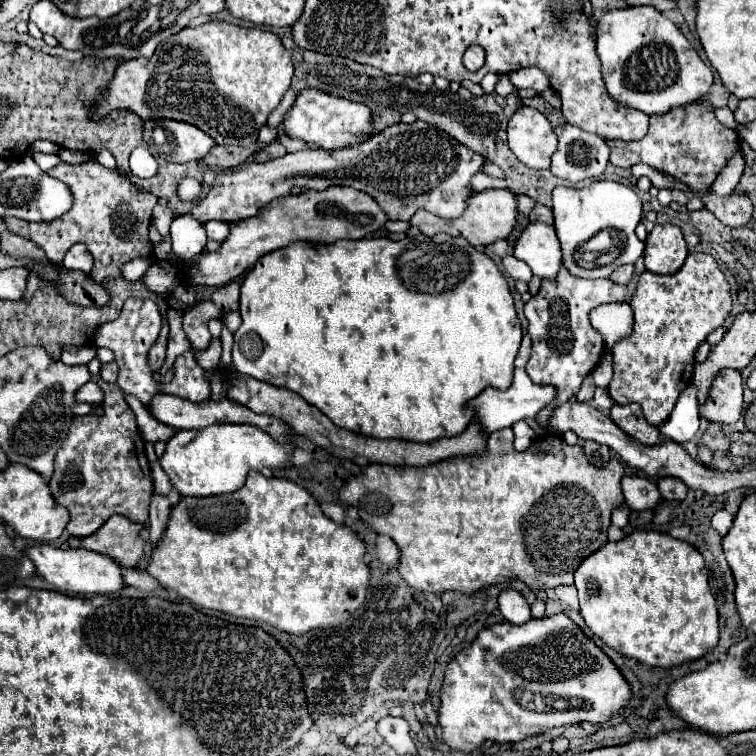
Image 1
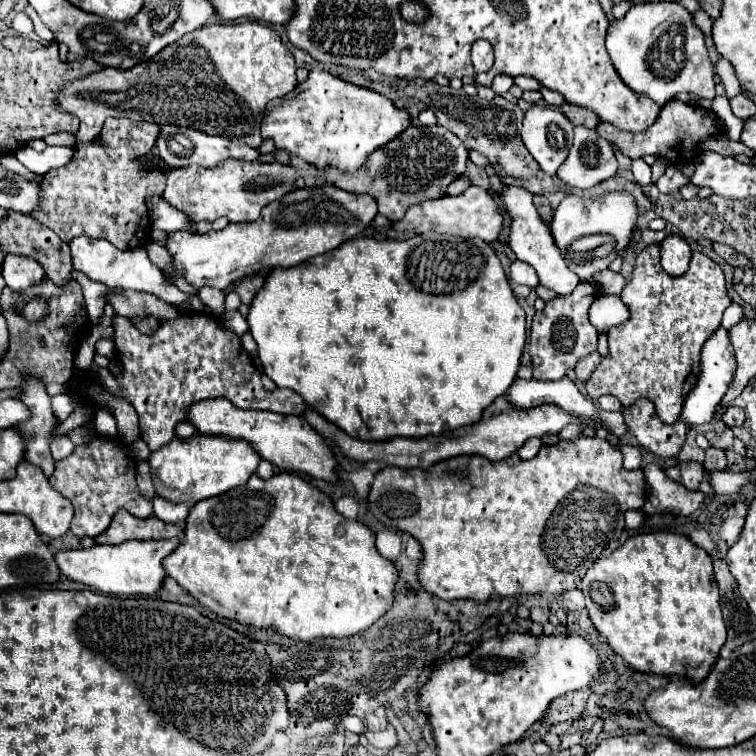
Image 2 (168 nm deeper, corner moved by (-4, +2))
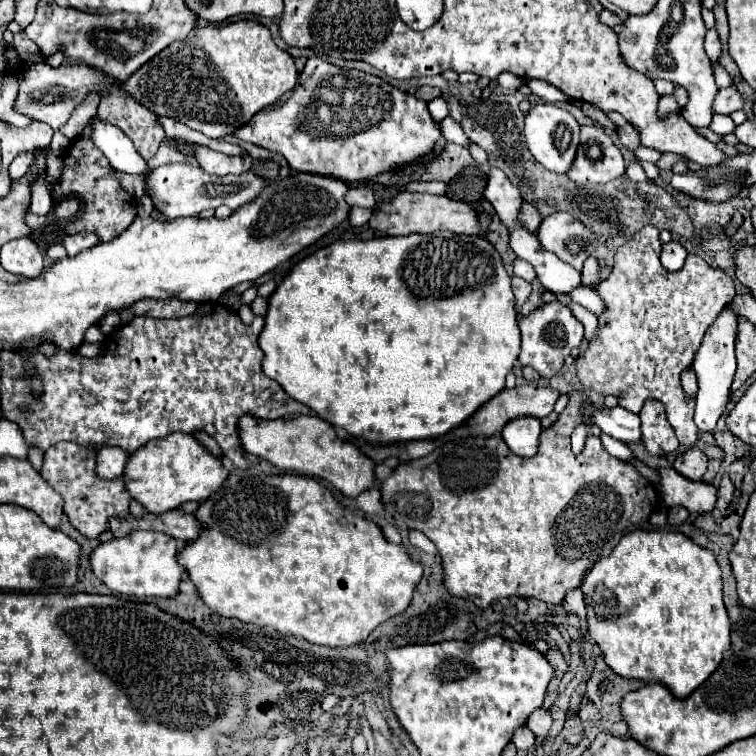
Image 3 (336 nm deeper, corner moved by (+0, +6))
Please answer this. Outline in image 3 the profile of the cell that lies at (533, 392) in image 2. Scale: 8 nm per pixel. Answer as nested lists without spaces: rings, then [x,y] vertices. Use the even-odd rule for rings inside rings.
[[[619,406],[613,410],[597,408],[593,410],[595,424],[615,440],[625,444],[635,444],[641,440],[641,420],[629,410],[621,410]]]

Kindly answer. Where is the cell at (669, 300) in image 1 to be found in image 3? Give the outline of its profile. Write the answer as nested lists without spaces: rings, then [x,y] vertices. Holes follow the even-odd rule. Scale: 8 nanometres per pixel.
[[[645,226],[643,230],[635,232],[621,248],[617,248],[611,274],[597,286],[597,294],[601,294],[605,302],[605,314],[599,318],[597,336],[587,344],[585,352],[575,362],[577,378],[589,390],[603,396],[615,396],[619,406],[631,410],[633,414],[639,414],[649,398],[663,402],[669,424],[673,426],[679,442],[683,446],[693,446],[697,442],[697,426],[693,422],[695,398],[685,396],[679,376],[691,366],[705,332],[715,322],[719,312],[735,298],[735,284],[729,274],[725,274],[721,268],[711,268],[701,256],[695,254],[687,256],[685,266],[679,272],[665,272],[659,254],[659,230],[653,226]]]

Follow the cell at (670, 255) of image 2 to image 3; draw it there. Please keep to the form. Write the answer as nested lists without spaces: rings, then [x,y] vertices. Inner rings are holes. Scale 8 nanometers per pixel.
[[[671,240],[669,244],[663,246],[661,262],[663,262],[663,266],[665,266],[667,270],[671,270],[671,272],[673,272],[673,270],[681,270],[685,258],[687,258],[687,250],[685,250],[679,242]]]

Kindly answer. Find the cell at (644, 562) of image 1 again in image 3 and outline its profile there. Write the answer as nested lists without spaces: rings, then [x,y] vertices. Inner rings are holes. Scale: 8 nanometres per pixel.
[[[629,532],[583,580],[581,590],[587,604],[589,636],[599,644],[607,666],[615,674],[645,682],[661,682],[675,698],[683,700],[717,670],[723,654],[731,648],[731,622],[721,588],[721,568],[711,550],[697,546],[681,532]]]

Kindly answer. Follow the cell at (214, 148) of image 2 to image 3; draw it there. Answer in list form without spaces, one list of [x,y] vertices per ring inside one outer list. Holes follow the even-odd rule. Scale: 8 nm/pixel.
[[[195,146],[195,158],[207,174],[215,174],[215,176],[243,174],[251,168],[251,158],[249,156],[245,156],[245,158],[229,156],[229,154],[209,150],[205,146]]]

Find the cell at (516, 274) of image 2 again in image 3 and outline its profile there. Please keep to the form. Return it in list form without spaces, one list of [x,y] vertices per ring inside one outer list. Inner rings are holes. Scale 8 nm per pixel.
[[[521,258],[515,260],[515,264],[513,264],[513,274],[519,276],[519,278],[523,278],[523,280],[527,280],[527,282],[535,280],[535,270],[533,270],[533,266],[531,266],[529,262],[521,260]]]

